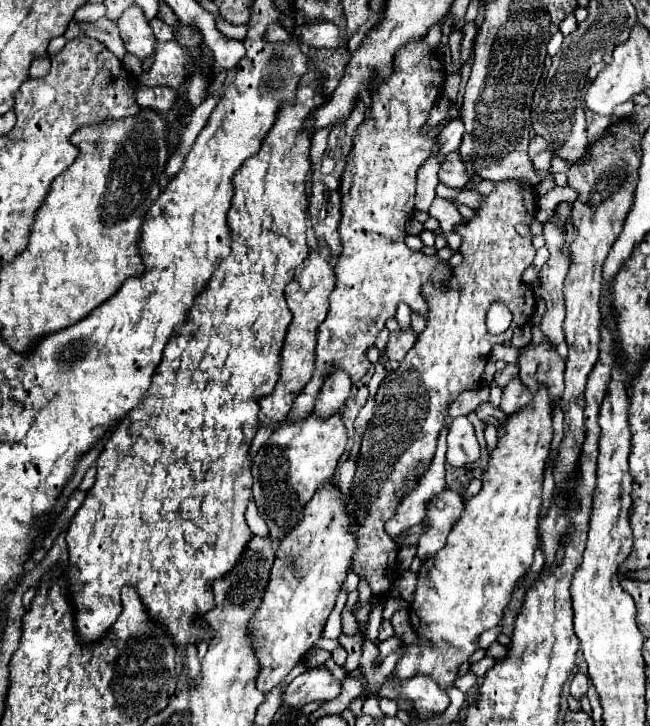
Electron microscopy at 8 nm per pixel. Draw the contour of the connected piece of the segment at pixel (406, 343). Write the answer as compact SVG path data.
M399 328L399 330L391 332L391 336L389 336L387 356L391 360L403 360L413 344L415 344L415 332L413 332L413 328L407 328L407 330Z

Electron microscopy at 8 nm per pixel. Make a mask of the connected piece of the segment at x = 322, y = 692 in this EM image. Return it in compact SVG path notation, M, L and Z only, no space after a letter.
M313 668L307 674L297 676L283 694L283 708L297 710L301 704L309 704L313 700L333 700L341 694L341 680L333 678L325 668Z

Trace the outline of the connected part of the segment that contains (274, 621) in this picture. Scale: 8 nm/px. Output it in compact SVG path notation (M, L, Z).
M323 484L323 488L319 488L319 492L315 492L311 502L307 504L303 520L281 540L279 548L275 550L275 562L267 588L263 592L263 600L255 610L255 616L251 616L247 624L251 646L255 648L253 652L261 664L257 688L263 694L273 690L295 668L295 664L305 656L305 652L315 644L315 640L321 638L323 626L335 606L339 588L349 572L349 562L355 552L355 534L351 532L351 524L353 520L349 512L341 506L341 492L333 484Z

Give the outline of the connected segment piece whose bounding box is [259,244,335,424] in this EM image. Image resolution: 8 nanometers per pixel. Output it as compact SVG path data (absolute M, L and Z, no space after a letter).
M319 244L319 248L311 250L307 260L295 270L295 284L287 286L287 304L293 312L293 320L287 330L285 348L281 352L281 378L275 386L275 390L269 396L263 396L259 400L261 412L259 420L261 424L269 422L283 422L287 418L287 412L291 410L293 398L303 390L303 386L311 380L313 362L315 362L315 344L317 344L317 328L327 316L329 310L329 296L335 288L335 272L331 262L331 248L325 244Z

